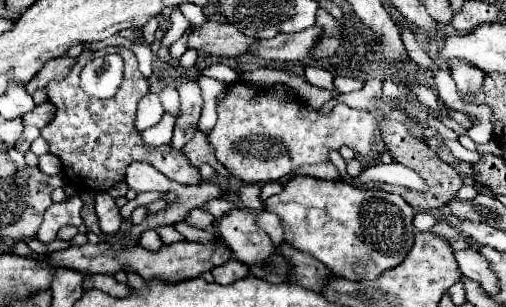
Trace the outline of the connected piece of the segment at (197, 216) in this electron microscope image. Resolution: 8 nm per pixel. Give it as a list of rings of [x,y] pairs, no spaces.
[[[192,209],[188,213],[188,217],[186,217],[186,223],[192,225],[192,227],[198,227],[198,229],[210,227],[212,221],[214,221],[214,217],[208,211],[204,211],[204,209]]]

